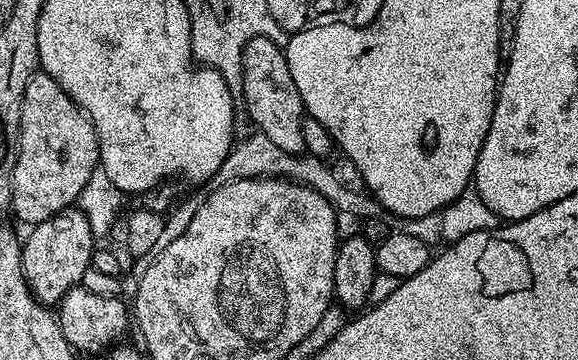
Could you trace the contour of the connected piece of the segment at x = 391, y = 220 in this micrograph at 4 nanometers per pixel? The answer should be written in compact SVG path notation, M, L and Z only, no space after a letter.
M259 132L252 134L246 141L235 143L228 158L221 164L220 170L210 181L207 181L206 186L209 191L214 191L220 186L231 184L234 181L251 180L252 177L269 176L271 178L290 179L294 183L306 184L322 197L328 198L330 204L334 205L335 211L341 215L356 216L358 220L380 217L392 232L411 235L412 238L419 238L420 241L431 246L436 246L436 243L439 242L440 244L443 241L441 217L437 213L422 215L420 218L404 218L394 215L385 211L382 203L368 192L364 190L358 192L346 186L326 164L328 162L321 157L293 154L281 149L267 135Z

